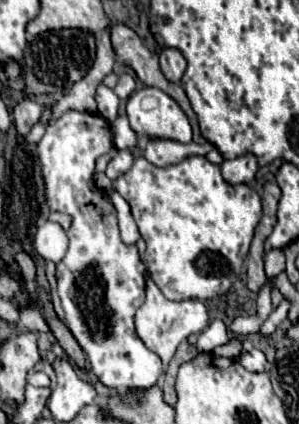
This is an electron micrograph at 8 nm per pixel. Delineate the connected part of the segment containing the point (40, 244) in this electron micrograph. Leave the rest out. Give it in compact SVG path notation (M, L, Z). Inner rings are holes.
M45 221L35 235L35 251L45 259L45 261L53 261L59 263L63 259L63 255L67 253L69 247L69 239L67 239L67 231L53 221Z

